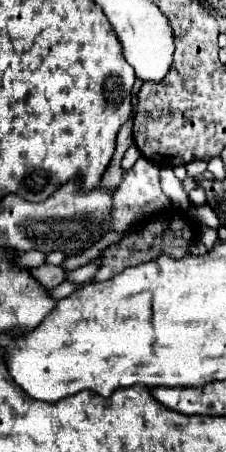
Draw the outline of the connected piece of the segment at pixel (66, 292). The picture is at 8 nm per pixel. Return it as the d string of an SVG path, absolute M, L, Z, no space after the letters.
M65 281L61 283L58 287L51 289L50 294L51 297L55 298L56 300L61 300L65 297L68 297L76 290L82 288L84 284L73 284L69 281Z

